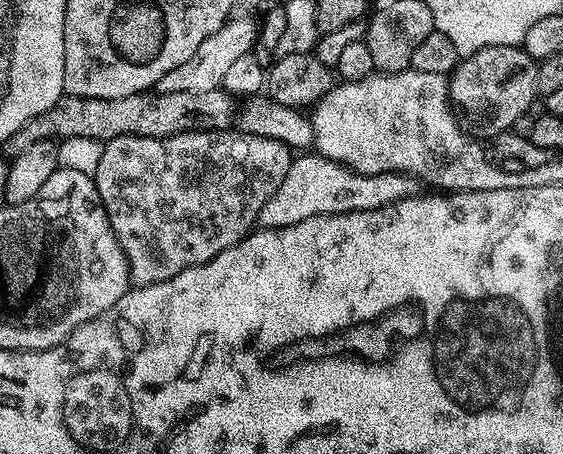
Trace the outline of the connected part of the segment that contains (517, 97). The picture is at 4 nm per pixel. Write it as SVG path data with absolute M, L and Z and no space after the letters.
M488 46L462 57L452 74L448 75L449 100L453 103L454 111L459 115L466 131L478 139L486 140L485 138L492 139L505 130L514 129L521 114L528 112L533 97L538 97L537 68L538 63L521 46Z

